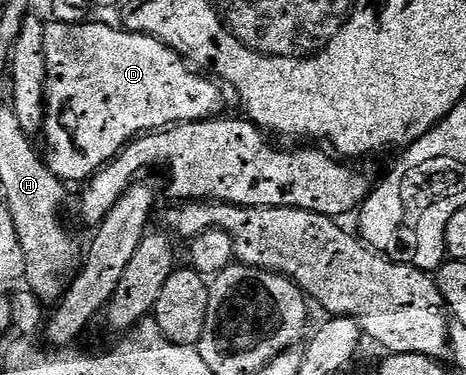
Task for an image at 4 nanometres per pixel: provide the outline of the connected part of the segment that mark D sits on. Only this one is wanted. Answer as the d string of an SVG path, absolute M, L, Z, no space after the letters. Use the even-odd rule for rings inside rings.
M51 20L46 28L45 161L65 184L86 183L92 174L112 162L123 147L143 134L154 134L178 122L200 122L226 111L223 110L227 106L224 87L152 34L137 34L126 28L114 30L98 20L85 22L82 26Z

